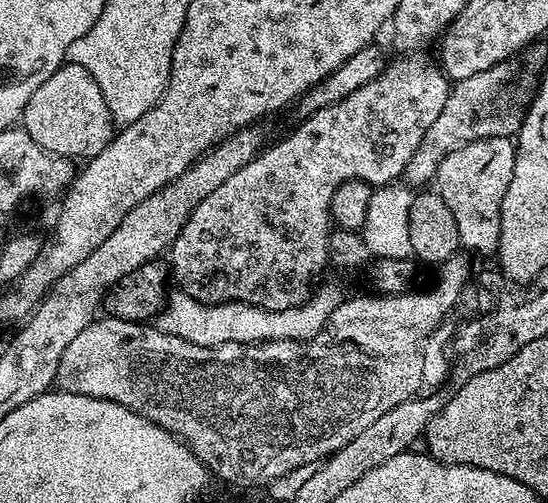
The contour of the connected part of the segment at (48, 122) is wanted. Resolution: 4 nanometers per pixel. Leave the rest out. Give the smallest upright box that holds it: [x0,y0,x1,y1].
[22,64,114,159]

